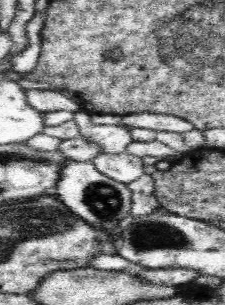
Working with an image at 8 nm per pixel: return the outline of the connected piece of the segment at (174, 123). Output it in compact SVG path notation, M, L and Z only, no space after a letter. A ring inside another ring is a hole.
M132 112L130 115L123 115L122 121L127 127L137 127L138 129L148 129L155 132L176 131L183 134L195 128L190 121L165 113Z

